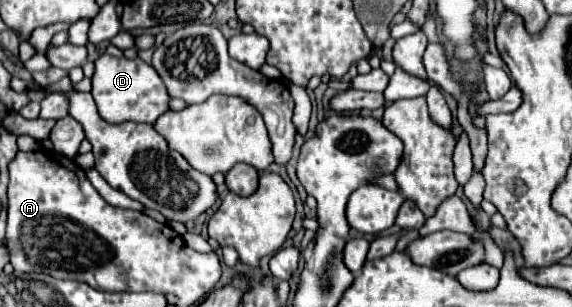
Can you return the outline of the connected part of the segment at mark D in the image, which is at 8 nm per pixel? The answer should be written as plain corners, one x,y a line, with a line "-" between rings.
101,55
95,61
95,73
93,73
93,89
91,95
97,103
99,115
107,123
125,123
125,121
135,121
135,123
149,123
153,125
159,115
169,111
169,101
171,95
167,93
167,87
159,73
147,65
143,59
125,59
125,57
111,57
111,55

